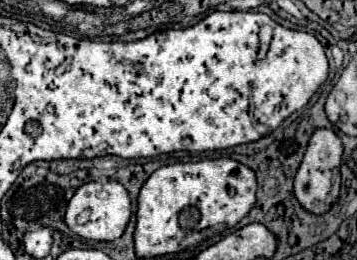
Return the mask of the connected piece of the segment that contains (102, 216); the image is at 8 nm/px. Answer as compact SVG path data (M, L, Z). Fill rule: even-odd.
M109 180L105 184L99 184L99 182L87 182L83 186L77 188L77 192L73 194L71 202L67 204L67 212L65 212L65 222L67 226L83 236L83 238L89 238L89 240L97 240L97 242L111 242L111 240L117 240L123 236L125 228L127 228L127 222L131 218L131 200L129 200L129 194L125 190L123 184L115 182L115 180ZM89 208L91 214L89 214L89 222L87 224L79 224L77 222L77 216Z

